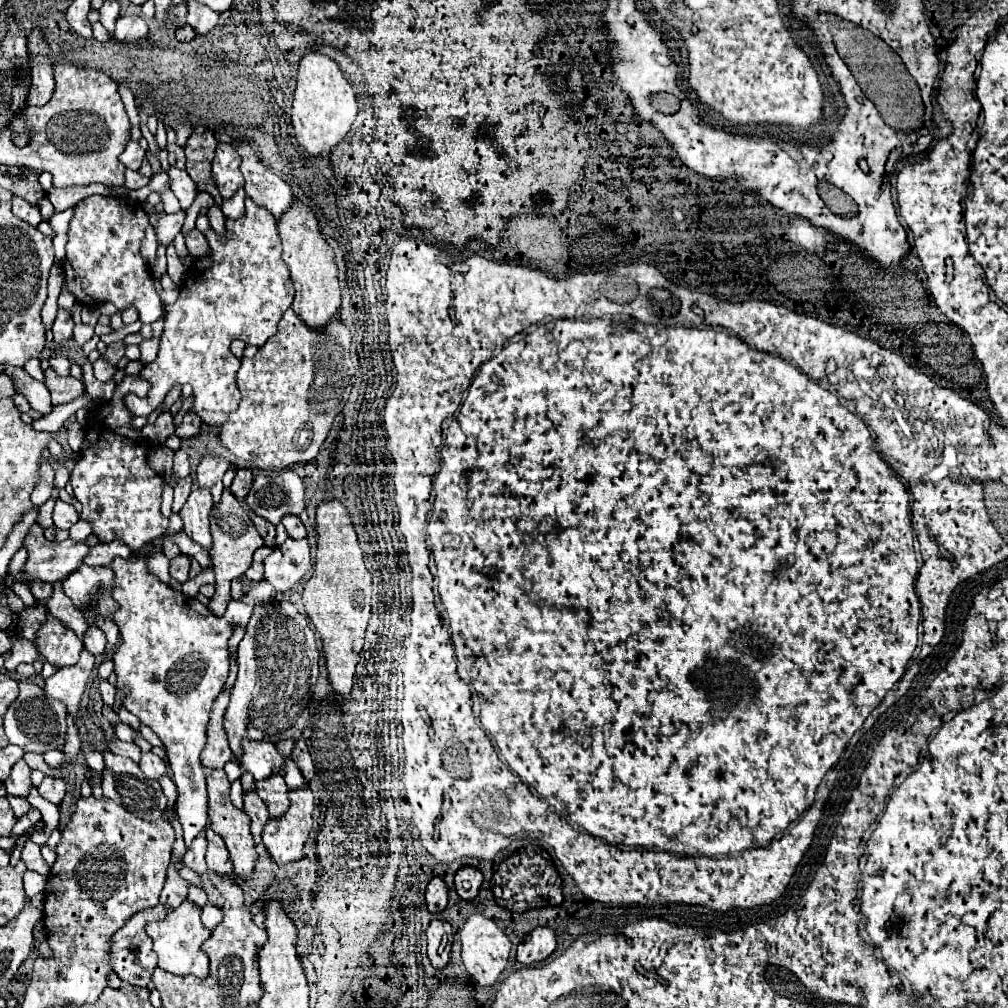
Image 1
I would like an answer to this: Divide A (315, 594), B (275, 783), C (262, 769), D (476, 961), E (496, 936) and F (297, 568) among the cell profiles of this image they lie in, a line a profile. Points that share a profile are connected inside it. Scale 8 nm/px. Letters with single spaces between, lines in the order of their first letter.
A
B
C
D E
F

